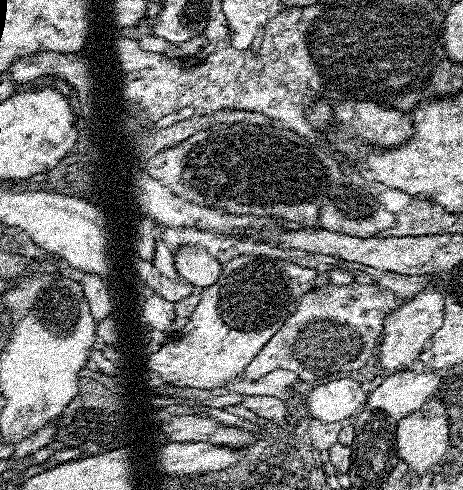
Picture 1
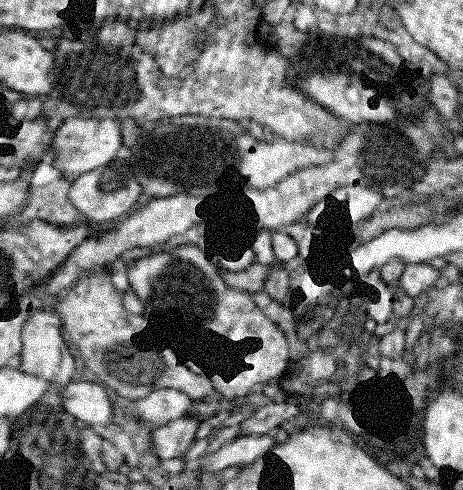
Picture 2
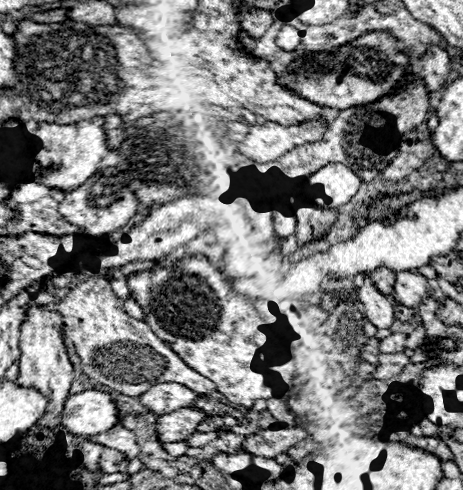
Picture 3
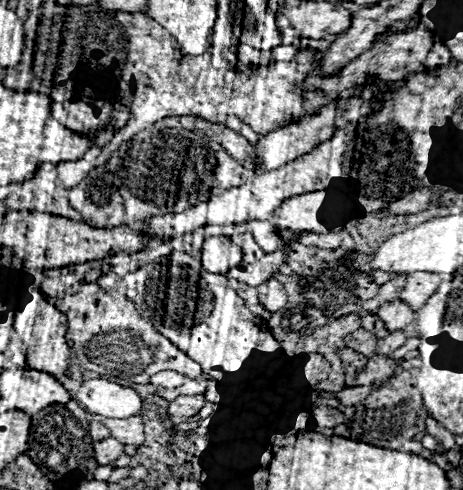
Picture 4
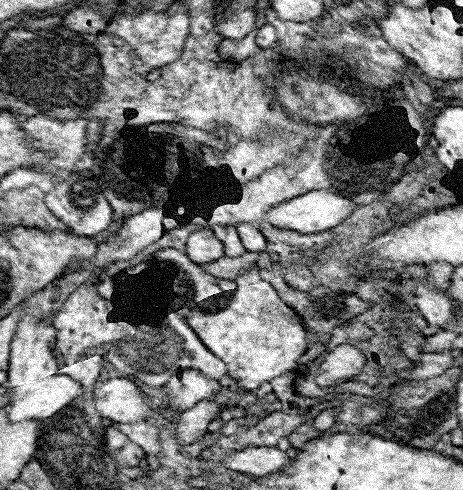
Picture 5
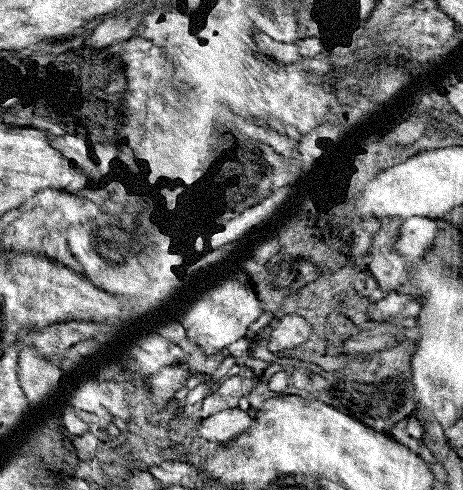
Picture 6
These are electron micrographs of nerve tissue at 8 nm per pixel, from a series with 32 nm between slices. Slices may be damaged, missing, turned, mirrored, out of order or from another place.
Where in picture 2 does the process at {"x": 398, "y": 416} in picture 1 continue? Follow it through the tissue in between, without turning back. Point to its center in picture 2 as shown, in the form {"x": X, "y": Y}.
{"x": 1, "y": 392}

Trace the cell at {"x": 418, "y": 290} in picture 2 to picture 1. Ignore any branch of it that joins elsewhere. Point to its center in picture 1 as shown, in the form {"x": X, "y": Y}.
{"x": 100, "y": 304}

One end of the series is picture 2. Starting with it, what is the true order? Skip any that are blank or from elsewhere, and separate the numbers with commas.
2, 3, 5, 6, 4, 1

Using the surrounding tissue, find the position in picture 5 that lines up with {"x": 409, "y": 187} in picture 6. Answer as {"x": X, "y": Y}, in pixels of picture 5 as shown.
{"x": 456, "y": 234}

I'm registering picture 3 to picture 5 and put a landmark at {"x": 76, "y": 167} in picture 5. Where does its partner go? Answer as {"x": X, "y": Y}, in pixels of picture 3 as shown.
{"x": 96, "y": 168}

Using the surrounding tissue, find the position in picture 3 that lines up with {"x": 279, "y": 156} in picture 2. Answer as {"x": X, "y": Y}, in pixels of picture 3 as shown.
{"x": 276, "y": 137}

